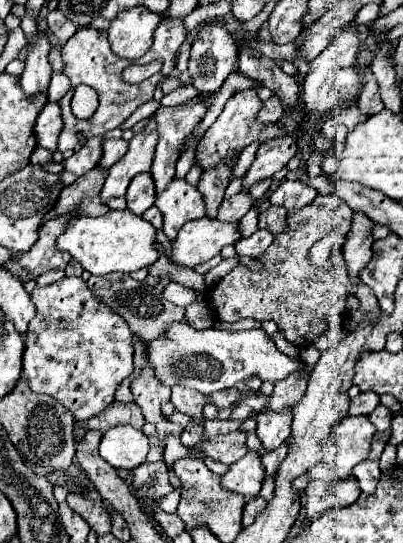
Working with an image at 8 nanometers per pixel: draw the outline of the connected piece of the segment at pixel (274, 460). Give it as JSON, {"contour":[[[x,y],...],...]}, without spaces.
{"contour":[[[282,445],[280,449],[276,449],[276,453],[270,453],[268,457],[262,459],[264,469],[266,469],[266,477],[274,477],[278,473],[280,463],[284,461],[284,457],[286,457],[286,445]]]}

